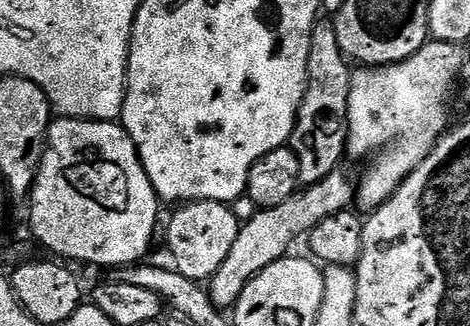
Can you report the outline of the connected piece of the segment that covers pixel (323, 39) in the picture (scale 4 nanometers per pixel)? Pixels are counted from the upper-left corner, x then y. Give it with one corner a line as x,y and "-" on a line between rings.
326,21
314,23
308,48
306,91
288,143
290,150
296,152
296,160
300,160
300,183
303,187
324,180
333,170
339,169
338,161
346,154
346,117
352,66
342,53
340,40
336,40
333,21

